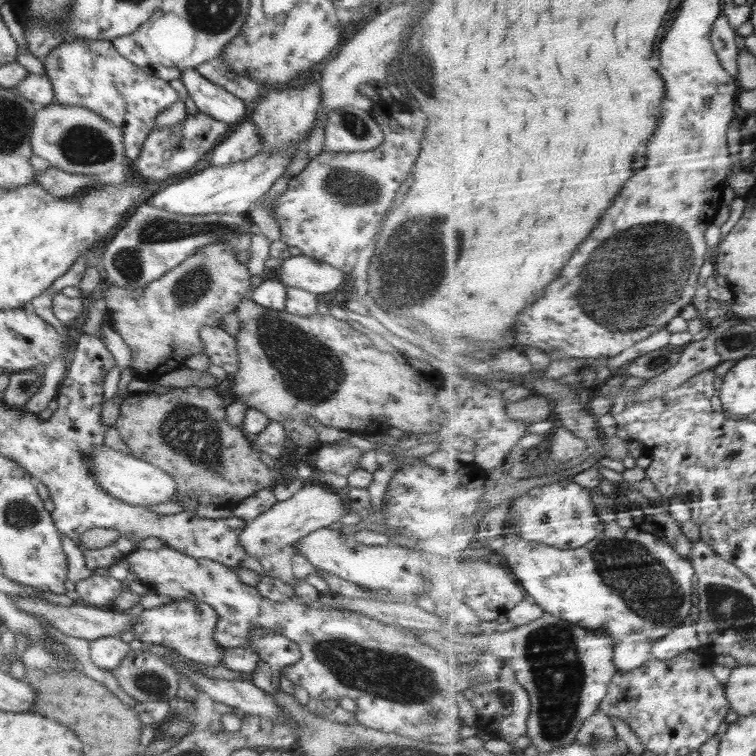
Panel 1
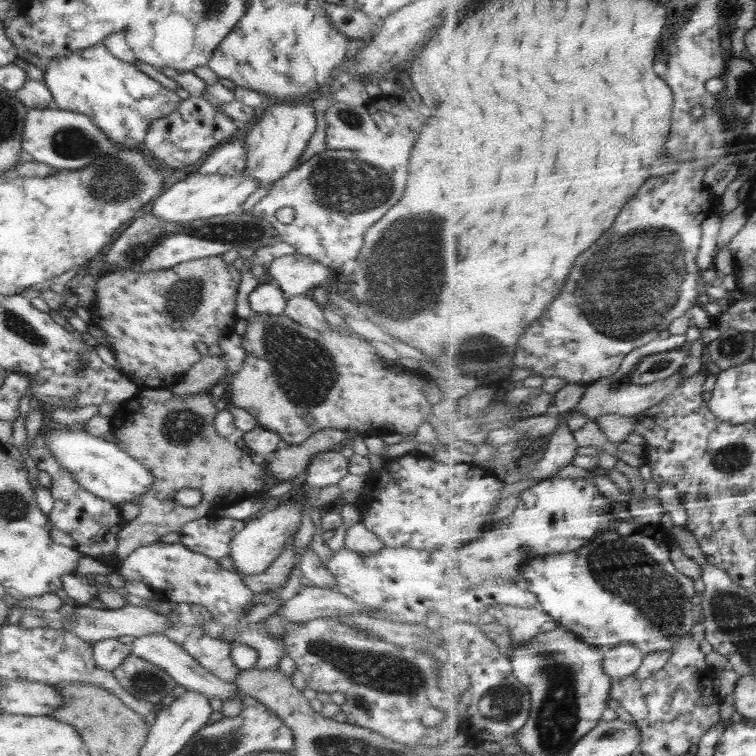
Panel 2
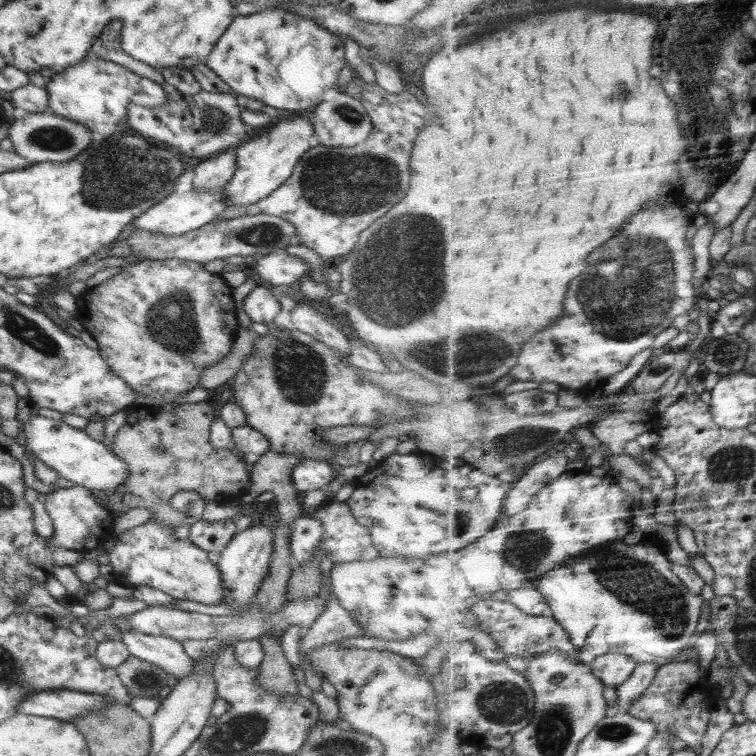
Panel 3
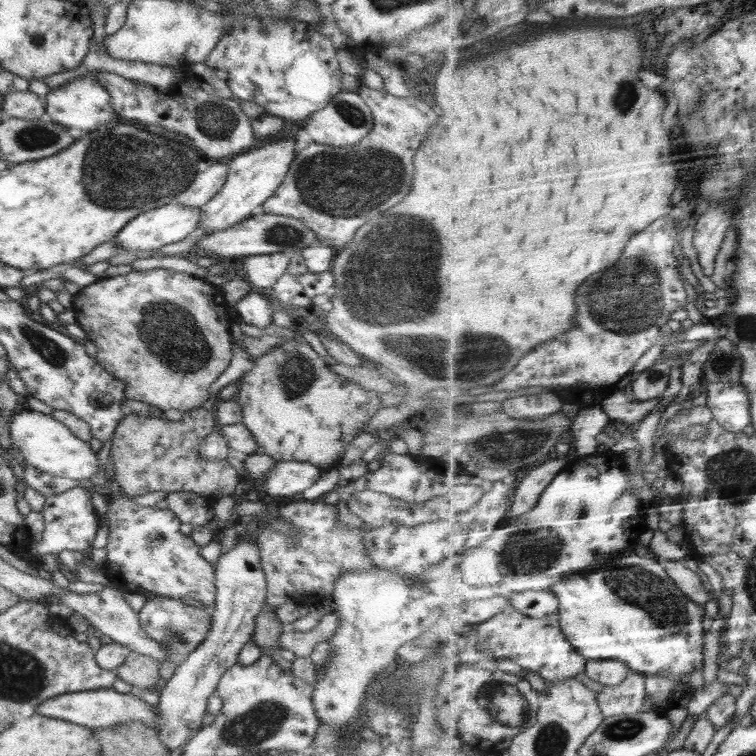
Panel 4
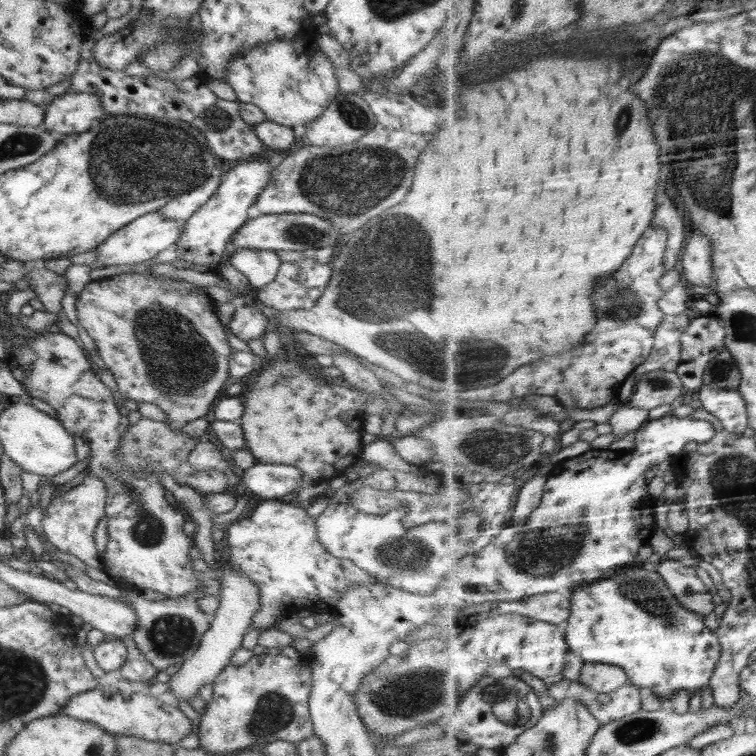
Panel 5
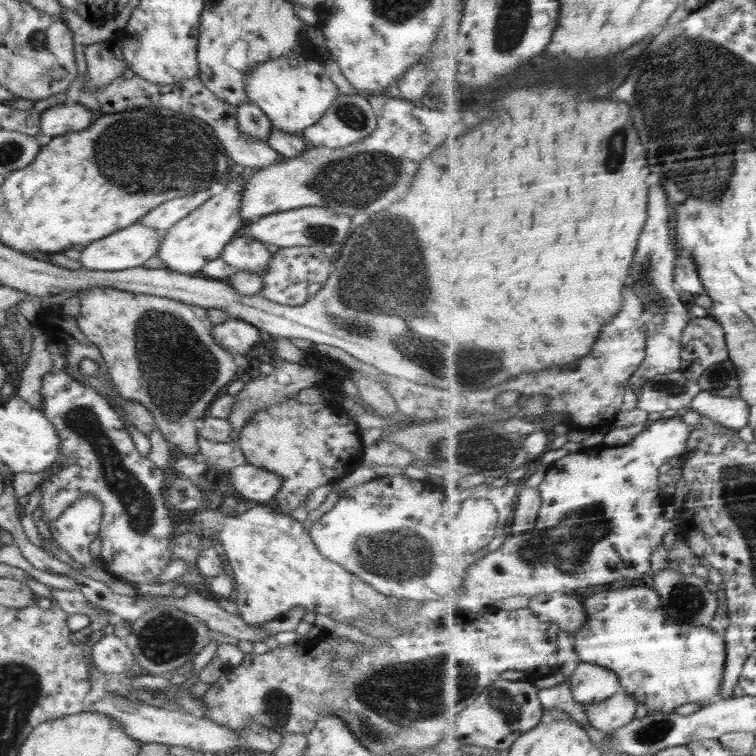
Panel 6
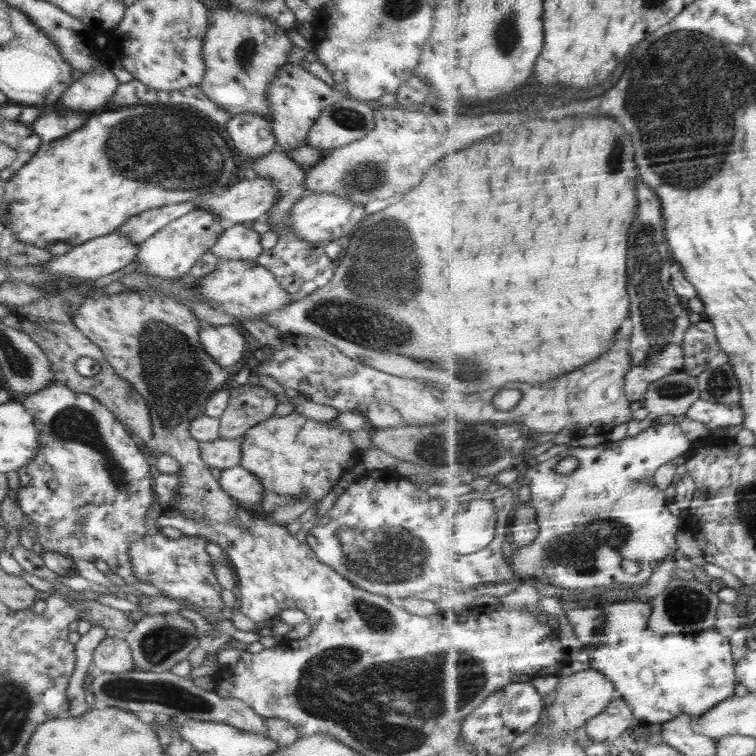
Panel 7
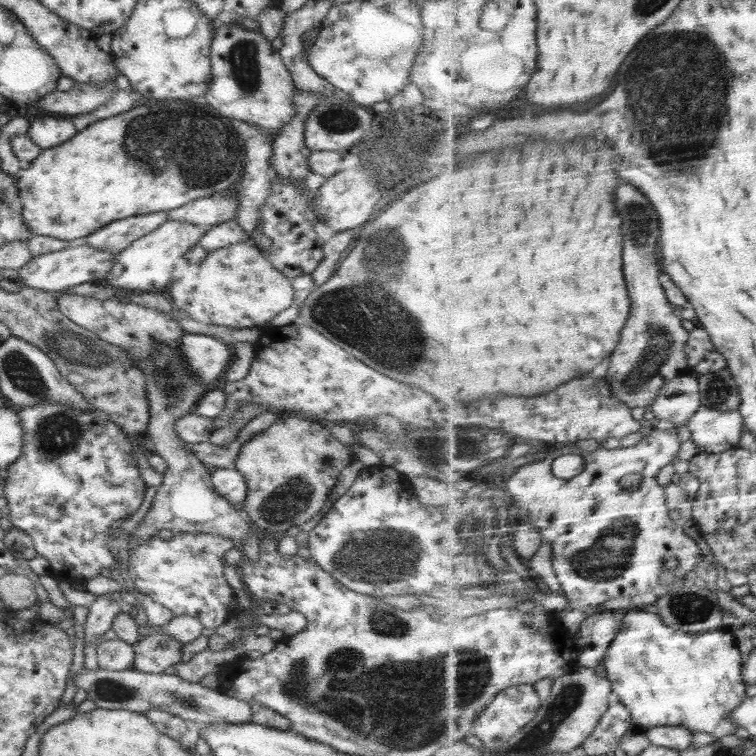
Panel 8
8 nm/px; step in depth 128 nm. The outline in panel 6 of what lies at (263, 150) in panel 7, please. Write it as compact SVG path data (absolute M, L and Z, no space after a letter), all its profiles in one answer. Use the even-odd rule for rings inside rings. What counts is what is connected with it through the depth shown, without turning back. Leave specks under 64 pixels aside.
M244 102L236 107L237 123L241 132L254 140L266 141L274 128L264 111L252 102Z

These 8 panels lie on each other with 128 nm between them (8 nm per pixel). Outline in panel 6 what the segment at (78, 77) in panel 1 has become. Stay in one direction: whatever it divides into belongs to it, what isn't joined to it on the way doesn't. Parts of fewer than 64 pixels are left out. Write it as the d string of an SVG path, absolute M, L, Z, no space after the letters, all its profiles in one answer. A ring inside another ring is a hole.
M68 101L41 112L40 136L44 140L87 129L92 123L92 112L84 104Z

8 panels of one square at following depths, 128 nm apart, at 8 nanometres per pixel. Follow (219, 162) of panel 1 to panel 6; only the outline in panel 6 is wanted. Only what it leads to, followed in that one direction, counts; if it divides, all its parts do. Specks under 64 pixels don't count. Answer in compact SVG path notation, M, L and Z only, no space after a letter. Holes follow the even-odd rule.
M225 181L216 182L208 190L188 194L180 198L173 198L163 202L154 210L148 211L140 218L139 223L148 228L155 228L166 232L172 228L181 218L188 216L193 210L203 205L209 198L220 194L225 190Z

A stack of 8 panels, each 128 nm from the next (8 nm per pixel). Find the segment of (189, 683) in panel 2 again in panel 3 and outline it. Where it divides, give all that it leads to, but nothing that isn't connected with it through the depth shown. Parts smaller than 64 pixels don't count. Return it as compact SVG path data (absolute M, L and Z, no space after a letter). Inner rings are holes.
M126 615L111 619L121 632L121 641L131 656L159 666L178 680L193 673L196 659L188 656L177 640L142 634L131 629Z

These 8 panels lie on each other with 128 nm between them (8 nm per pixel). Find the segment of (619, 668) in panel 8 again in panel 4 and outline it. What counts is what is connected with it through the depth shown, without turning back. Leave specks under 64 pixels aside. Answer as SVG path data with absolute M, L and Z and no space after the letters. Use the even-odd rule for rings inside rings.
M625 552L595 568L592 572L571 576L555 584L554 592L560 597L561 626L568 640L588 660L625 660L632 671L648 677L689 677L691 672L704 670L704 616L706 605L694 602L673 580L663 562Z

